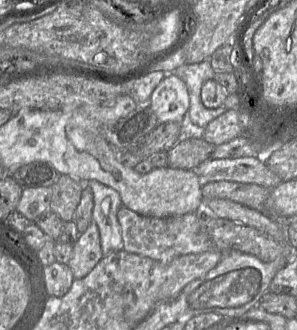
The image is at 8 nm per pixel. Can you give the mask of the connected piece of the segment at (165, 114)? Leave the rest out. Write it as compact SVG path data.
M178 76L164 77L154 89L149 106L159 123L181 121L188 113L189 94L184 81Z

